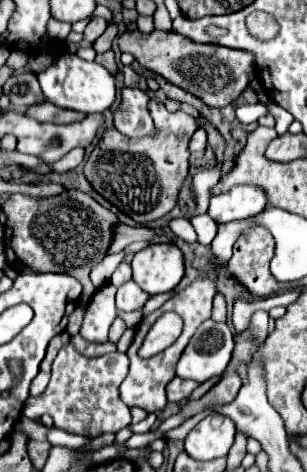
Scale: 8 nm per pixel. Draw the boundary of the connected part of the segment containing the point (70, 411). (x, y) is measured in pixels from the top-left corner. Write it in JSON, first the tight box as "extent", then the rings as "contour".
{"extent":[23,341,131,437],"contour":[[[69,341],[59,349],[59,355],[53,361],[51,381],[41,397],[29,397],[23,405],[23,417],[37,419],[43,413],[49,413],[55,421],[55,427],[73,435],[97,437],[103,433],[117,433],[119,429],[131,423],[129,407],[123,405],[119,397],[119,385],[127,377],[129,359],[125,353],[109,353],[103,357],[85,357]]]}

